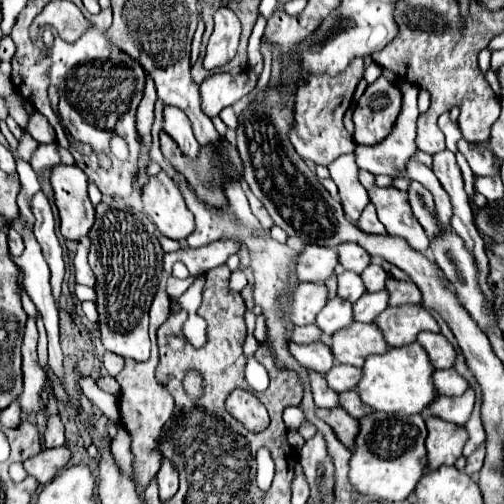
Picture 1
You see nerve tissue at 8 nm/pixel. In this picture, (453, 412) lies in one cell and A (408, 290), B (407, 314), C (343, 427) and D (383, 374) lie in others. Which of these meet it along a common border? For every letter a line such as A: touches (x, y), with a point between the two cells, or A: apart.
A: apart
B: apart
C: apart
D: touches (430, 403)

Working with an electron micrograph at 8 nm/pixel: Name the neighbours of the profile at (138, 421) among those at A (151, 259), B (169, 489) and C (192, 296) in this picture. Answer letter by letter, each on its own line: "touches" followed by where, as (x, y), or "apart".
A: touches (147, 329)
B: touches (159, 468)
C: touches (170, 304)

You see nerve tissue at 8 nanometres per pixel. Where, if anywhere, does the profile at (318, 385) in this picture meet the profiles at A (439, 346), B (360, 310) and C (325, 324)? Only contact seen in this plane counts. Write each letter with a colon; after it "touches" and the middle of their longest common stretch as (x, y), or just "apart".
A: apart
B: apart
C: apart

